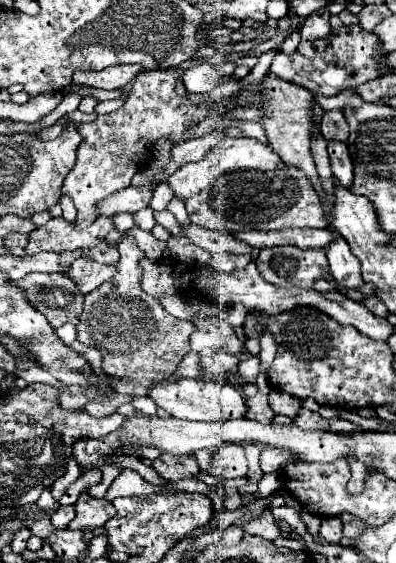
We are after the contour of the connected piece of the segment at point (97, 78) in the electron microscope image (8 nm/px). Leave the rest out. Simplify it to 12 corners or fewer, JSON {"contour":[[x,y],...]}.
{"contour":[[118,64],[78,70],[74,82],[104,90],[124,88],[142,68]]}

